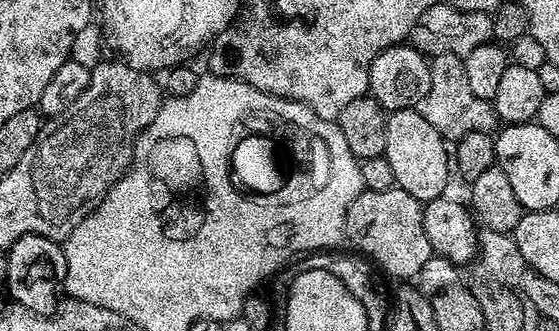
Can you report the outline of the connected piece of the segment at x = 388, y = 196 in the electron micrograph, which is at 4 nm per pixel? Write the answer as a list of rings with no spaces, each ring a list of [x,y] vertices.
[[[397,186],[388,190],[372,190],[371,192],[364,190],[356,198],[356,202],[352,202],[352,206],[348,206],[345,239],[348,244],[350,240],[351,246],[355,248],[351,249],[355,253],[361,254],[367,261],[373,262],[375,265],[378,263],[388,275],[399,276],[402,282],[409,281],[406,279],[409,276],[410,279],[417,277],[418,271],[424,266],[424,262],[428,262],[432,255],[428,234],[424,234],[422,205],[423,201],[412,198],[412,194],[408,194],[403,188]]]

